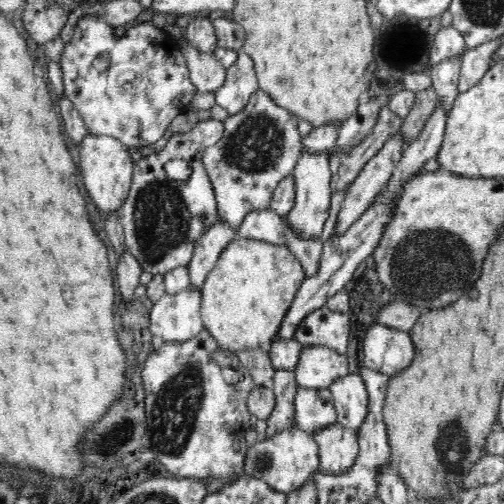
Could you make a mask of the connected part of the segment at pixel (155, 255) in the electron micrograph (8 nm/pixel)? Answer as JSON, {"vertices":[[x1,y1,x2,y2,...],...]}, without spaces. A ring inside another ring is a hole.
{"vertices":[[199,121,190,132,173,134,162,150,133,163,129,195,118,213,123,226,125,250,142,265,142,272,166,274,177,266,188,266,195,242,216,220,216,199,210,177,202,162,203,152,224,136,223,122],[172,159,184,159,192,167,188,180,168,178,164,165]]}

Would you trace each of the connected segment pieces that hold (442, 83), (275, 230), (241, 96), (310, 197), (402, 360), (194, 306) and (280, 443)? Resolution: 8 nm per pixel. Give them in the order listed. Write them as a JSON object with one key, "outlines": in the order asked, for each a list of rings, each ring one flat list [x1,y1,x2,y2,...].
{"outlines":[[[446,58,427,70,431,76,432,86,436,89,437,100,447,107,448,114,459,92,457,86,462,66,461,60,461,58]],[[268,208,249,212,240,223,237,236,260,241,285,244,285,221]],[[240,49,237,52,236,62,226,69,222,86,215,90,216,104,226,109,228,115,237,114,238,111,244,110,250,96,258,89,254,61]],[[310,148,298,157,296,166,292,172,295,182,295,203,287,214,287,226,304,239,318,239,322,234,322,227,328,210,330,210,330,186,331,170,327,151,312,151]],[[374,322,365,332,362,354,364,366,392,377,410,366,415,346,409,331]],[[190,284,176,294,164,293,150,308,149,329,164,342,184,342,203,329,201,289]],[[295,424,249,446,242,473,248,477,260,479,275,492,288,495,302,488,314,474,320,471,319,462,318,443,315,438]]]}

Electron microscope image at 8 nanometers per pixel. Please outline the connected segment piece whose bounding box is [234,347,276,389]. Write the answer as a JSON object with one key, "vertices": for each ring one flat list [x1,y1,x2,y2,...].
{"vertices":[[265,348,238,349,234,352,240,362,251,371,252,379,257,386,273,388,272,380,276,368,271,363,269,353]]}

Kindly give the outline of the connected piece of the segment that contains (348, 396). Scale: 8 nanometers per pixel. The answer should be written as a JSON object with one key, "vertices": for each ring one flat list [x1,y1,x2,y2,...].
{"vertices":[[359,373,337,378,329,389,333,394,337,422,358,431,368,412,368,391]]}

